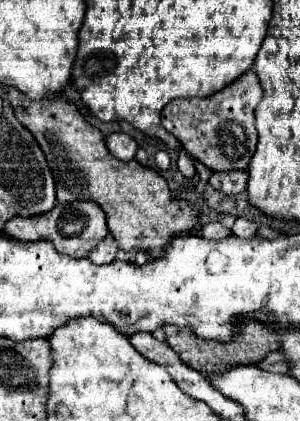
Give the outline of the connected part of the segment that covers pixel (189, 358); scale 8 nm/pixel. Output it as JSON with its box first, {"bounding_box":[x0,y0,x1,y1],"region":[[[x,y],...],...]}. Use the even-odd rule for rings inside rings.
{"bounding_box":[164,322,282,374],"region":[[[242,322],[242,336],[238,336],[236,342],[206,342],[198,336],[194,336],[194,332],[186,332],[182,328],[174,328],[174,326],[164,326],[164,332],[168,336],[168,344],[172,346],[174,352],[182,354],[182,362],[186,366],[190,366],[192,370],[200,370],[204,374],[210,372],[222,372],[222,368],[230,368],[230,364],[258,364],[260,360],[264,360],[270,352],[278,350],[282,346],[282,340],[278,340],[278,334],[268,330],[264,324],[254,324],[254,322]]]}

